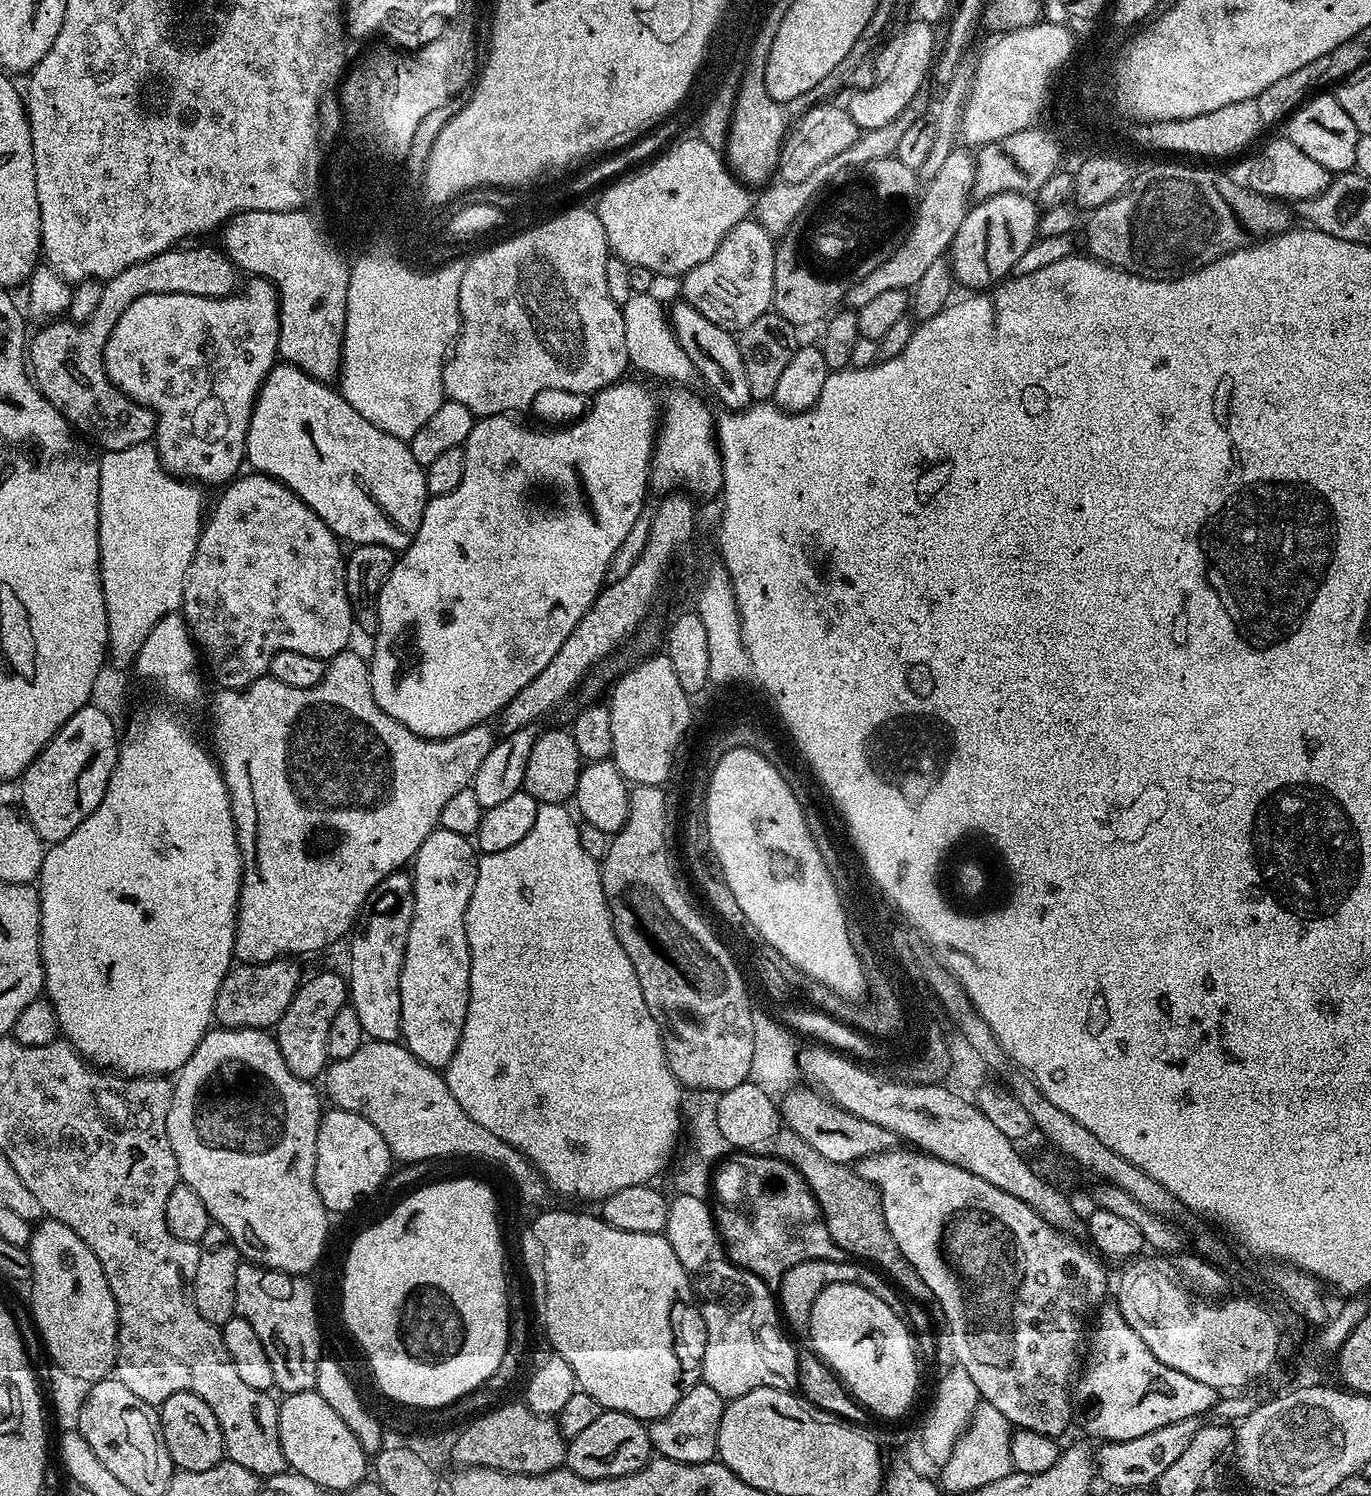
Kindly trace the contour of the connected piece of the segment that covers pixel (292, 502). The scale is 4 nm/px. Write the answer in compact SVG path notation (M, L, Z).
M255 470L249 471L249 476L240 474L235 477L223 489L220 501L216 504L216 509L211 509L210 515L205 519L204 527L200 529L198 546L194 550L194 558L190 562L190 570L186 570L186 582L184 583L184 603L182 605L182 615L188 624L188 629L192 632L193 641L201 653L208 655L208 664L212 667L212 672L216 675L219 687L224 690L243 690L249 688L254 681L259 680L271 669L274 654L282 650L298 650L298 654L310 654L310 658L318 658L325 662L337 656L339 652L345 651L352 640L354 633L354 621L352 619L352 601L348 598L346 582L344 581L344 561L345 553L340 553L341 541L332 533L330 526L298 498L282 482L274 478L264 476Z

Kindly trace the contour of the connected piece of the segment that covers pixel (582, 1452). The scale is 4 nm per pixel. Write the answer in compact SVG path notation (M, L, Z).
M601 1410L598 1418L582 1430L582 1434L568 1440L568 1458L566 1467L574 1474L591 1480L618 1478L634 1474L648 1465L653 1459L654 1449L648 1433L649 1425L625 1412Z

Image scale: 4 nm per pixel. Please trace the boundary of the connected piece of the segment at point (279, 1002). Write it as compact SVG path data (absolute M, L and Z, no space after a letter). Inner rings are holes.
M281 958L261 964L237 963L229 968L214 1002L212 1015L215 1023L221 1028L275 1029L302 983L300 968L296 964L299 963L295 959Z

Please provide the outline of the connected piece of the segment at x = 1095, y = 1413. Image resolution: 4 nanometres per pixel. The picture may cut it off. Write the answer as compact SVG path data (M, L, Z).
M1117 1303L1101 1304L1095 1313L1094 1324L1095 1320L1096 1333L1092 1336L1092 1345L1089 1348L1087 1345L1086 1348L1088 1369L1079 1373L1074 1384L1074 1420L1077 1425L1080 1423L1090 1435L1097 1436L1097 1441L1107 1442L1142 1438L1142 1434L1150 1434L1162 1426L1170 1426L1170 1422L1182 1422L1182 1418L1203 1417L1211 1413L1218 1399L1218 1389L1160 1362L1130 1328L1119 1312Z

